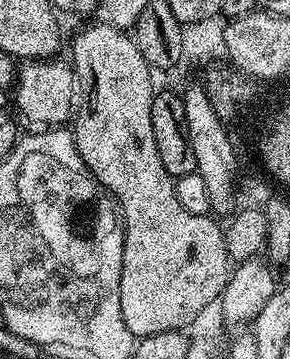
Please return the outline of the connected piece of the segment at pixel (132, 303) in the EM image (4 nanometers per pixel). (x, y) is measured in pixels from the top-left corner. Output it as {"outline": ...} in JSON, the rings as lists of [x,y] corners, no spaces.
{"outline":[[[108,21],[102,23],[90,23],[74,39],[74,59],[72,66],[76,76],[77,86],[86,94],[86,100],[81,100],[80,106],[76,111],[76,118],[72,123],[74,140],[82,160],[88,165],[88,169],[93,173],[94,178],[109,194],[113,195],[118,201],[118,206],[122,212],[126,236],[124,237],[124,257],[122,258],[122,281],[120,283],[120,308],[123,310],[124,323],[129,330],[137,337],[150,334],[164,333],[165,330],[181,331],[185,328],[198,313],[213,298],[221,296],[222,290],[226,287],[226,282],[230,280],[232,270],[232,260],[226,251],[224,231],[214,219],[209,219],[206,215],[197,215],[194,211],[189,211],[182,204],[182,199],[178,196],[178,191],[174,188],[176,183],[175,176],[164,169],[164,161],[160,161],[160,153],[156,153],[156,137],[152,137],[152,101],[156,94],[152,69],[144,61],[140,49],[136,49],[133,38],[123,28],[113,27]]]}

